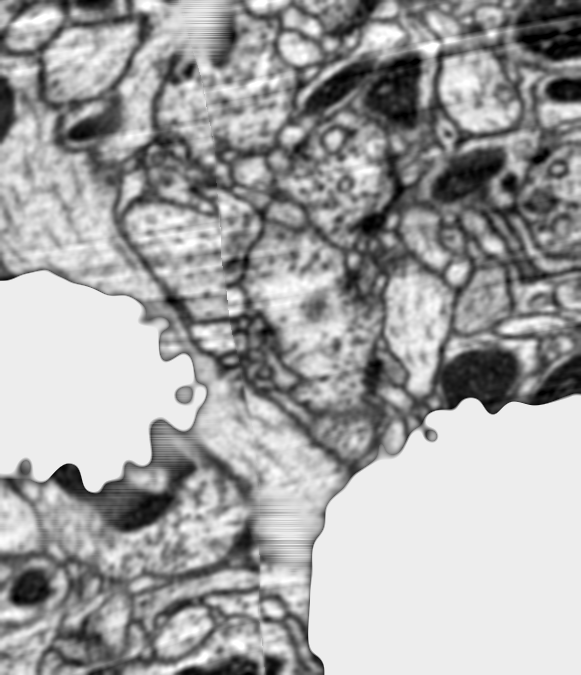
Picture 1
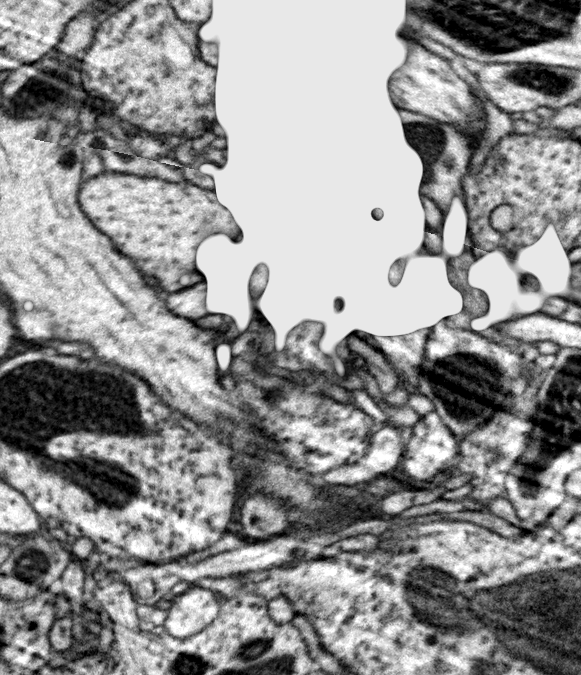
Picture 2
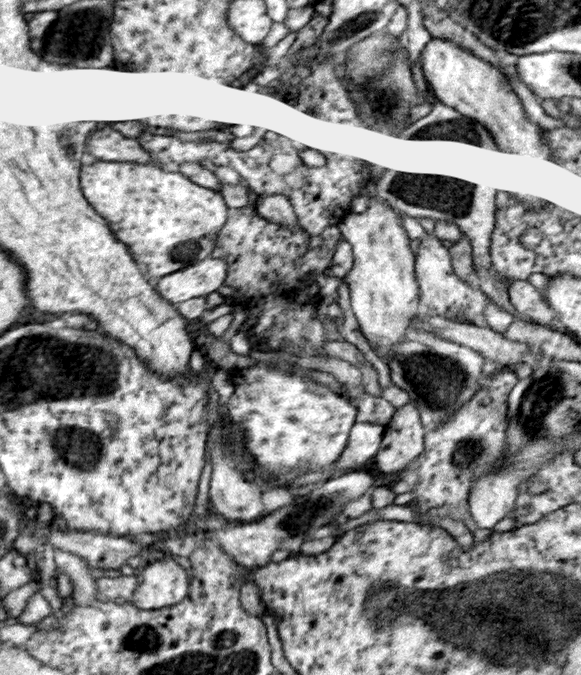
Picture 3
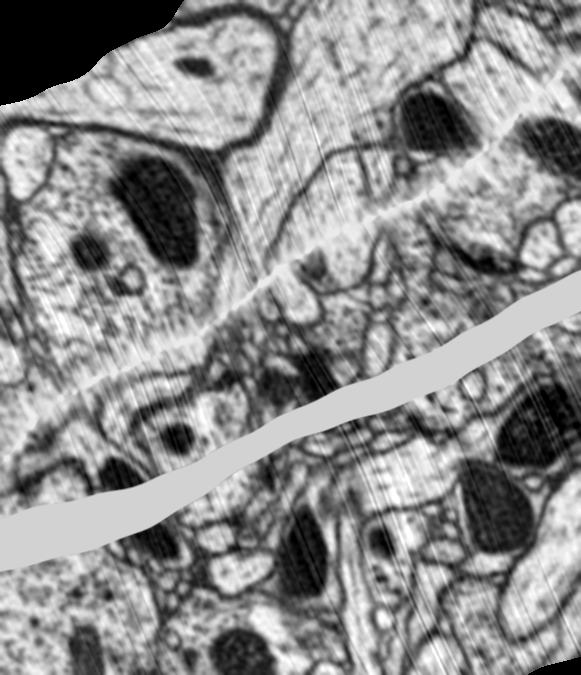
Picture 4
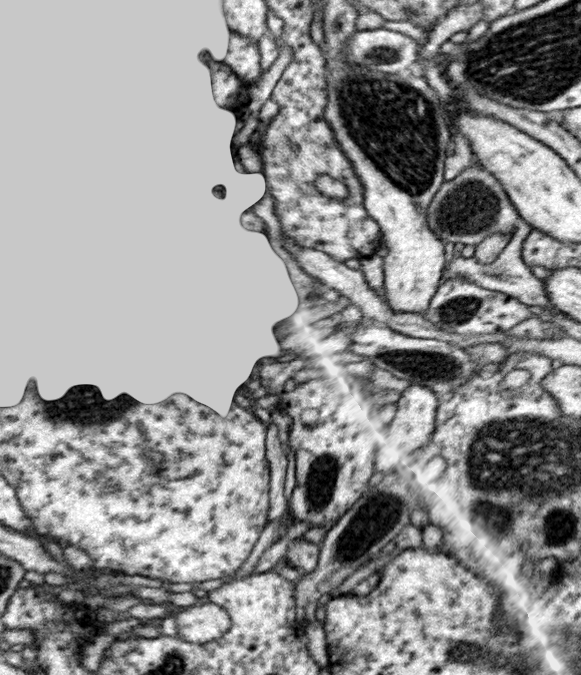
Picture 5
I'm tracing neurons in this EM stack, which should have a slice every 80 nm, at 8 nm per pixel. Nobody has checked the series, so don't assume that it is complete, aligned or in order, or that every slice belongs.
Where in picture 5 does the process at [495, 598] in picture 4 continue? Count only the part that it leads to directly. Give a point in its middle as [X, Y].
[540, 251]

